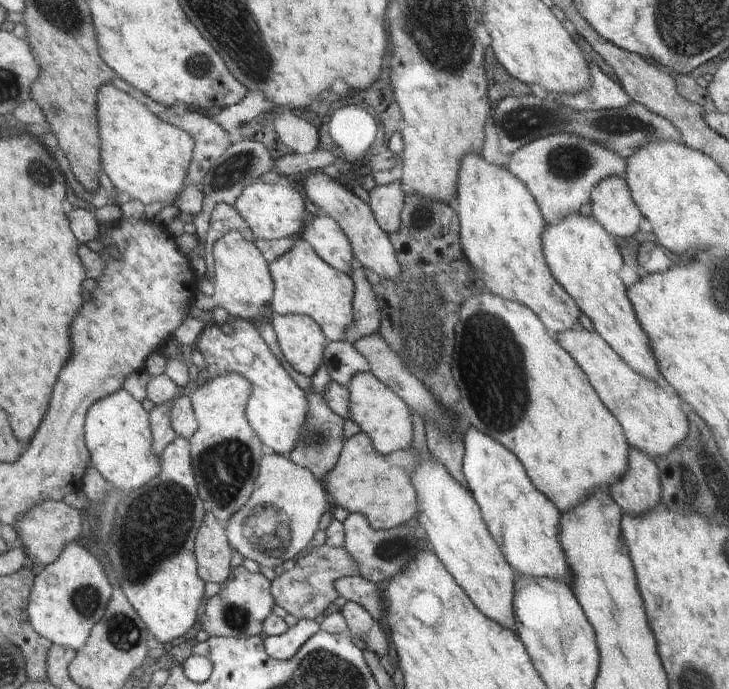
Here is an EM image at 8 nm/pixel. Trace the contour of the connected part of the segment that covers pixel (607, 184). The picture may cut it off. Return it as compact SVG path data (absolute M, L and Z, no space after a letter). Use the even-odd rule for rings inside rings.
M619 176L606 177L601 180L596 187L593 188L592 198L589 200L590 208L592 208L592 216L595 216L600 224L611 235L620 236L620 238L628 238L638 230L638 224L642 220L641 210L629 191L629 185L626 180Z

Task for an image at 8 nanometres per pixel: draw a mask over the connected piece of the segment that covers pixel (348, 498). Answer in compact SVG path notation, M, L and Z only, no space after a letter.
M358 433L345 439L341 456L336 466L323 482L334 497L335 506L349 513L362 513L372 529L387 531L416 518L417 492L411 476L415 471L417 458L412 450L404 449L389 455L378 453L366 433Z

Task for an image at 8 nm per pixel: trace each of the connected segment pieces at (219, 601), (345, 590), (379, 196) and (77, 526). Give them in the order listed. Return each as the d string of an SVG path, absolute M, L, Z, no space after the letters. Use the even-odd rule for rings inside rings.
M243 565L234 567L234 578L224 585L220 592L210 598L202 615L202 625L210 637L258 636L264 619L275 605L271 592L271 582L262 573L252 573Z
M358 574L339 578L333 586L335 594L346 598L347 601L361 604L374 620L380 621L382 606L380 606L380 596L376 592L376 583L367 581Z
M400 180L387 185L368 184L368 204L379 224L387 234L396 232L401 226L401 212L405 206L405 191Z
M70 499L64 501L47 500L38 504L27 516L23 516L17 526L19 544L24 544L30 562L39 565L40 571L53 565L63 553L67 544L73 543L84 532L82 510L73 508Z

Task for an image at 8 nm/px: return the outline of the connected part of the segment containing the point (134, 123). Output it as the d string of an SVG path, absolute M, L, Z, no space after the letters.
M114 84L101 88L99 120L103 168L120 192L146 204L173 201L186 188L197 141L185 130L157 115L147 104Z

